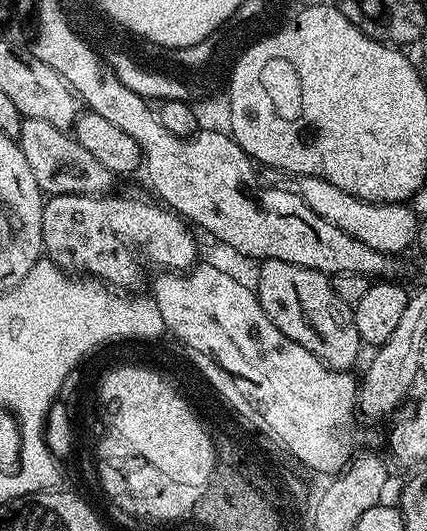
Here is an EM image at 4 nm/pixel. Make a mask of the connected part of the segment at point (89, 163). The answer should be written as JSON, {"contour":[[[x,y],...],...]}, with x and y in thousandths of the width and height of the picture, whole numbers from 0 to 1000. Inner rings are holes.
{"contour":[[[52,222],[52,249],[44,273],[54,294],[63,294],[63,309],[73,315],[73,326],[82,330],[82,347],[91,347],[98,367],[129,365],[253,365],[267,356],[269,330],[194,271],[185,271],[178,260],[155,247],[129,241],[129,234],[110,234],[110,226],[82,226],[80,222]]]}

